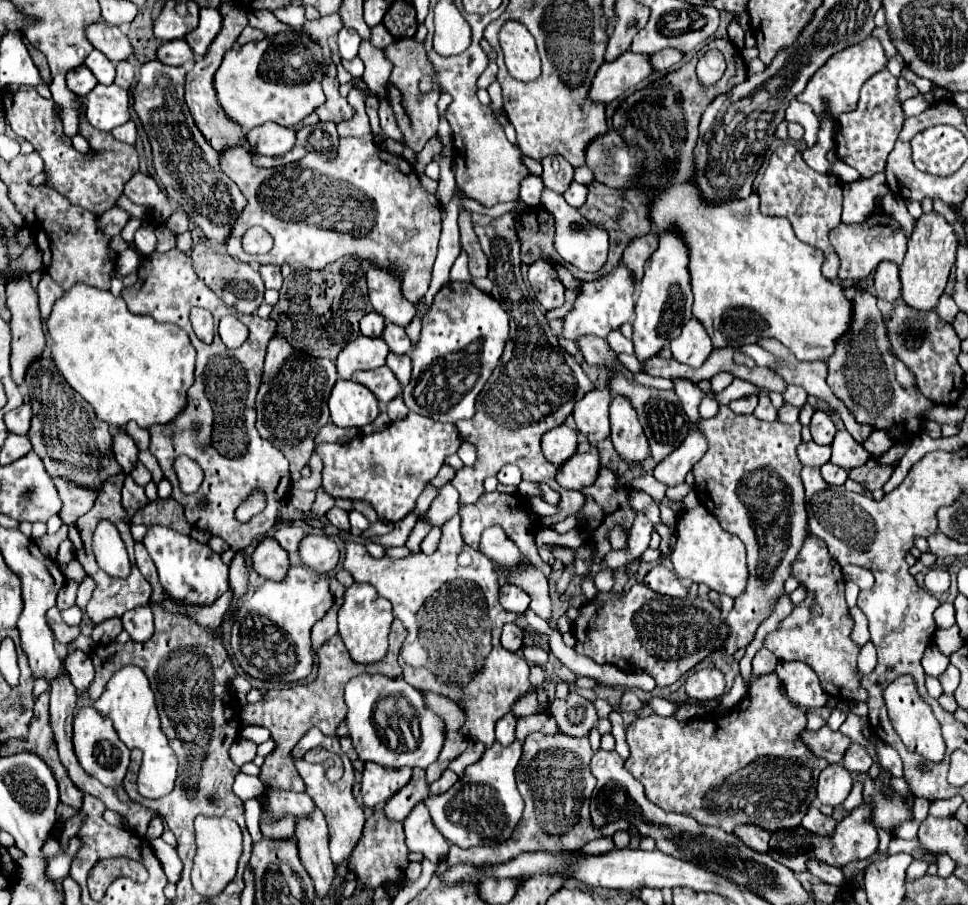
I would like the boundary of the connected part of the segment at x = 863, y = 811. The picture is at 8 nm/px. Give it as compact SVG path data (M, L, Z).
M862 802L842 822L838 822L832 836L814 836L814 856L832 866L844 866L852 860L860 860L860 856L872 856L876 848L878 834L868 802Z

